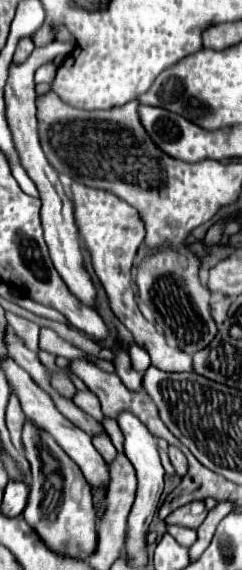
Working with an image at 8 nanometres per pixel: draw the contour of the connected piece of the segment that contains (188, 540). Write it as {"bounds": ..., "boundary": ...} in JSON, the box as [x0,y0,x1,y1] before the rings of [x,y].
{"bounds":[167,527,197,547],"boundary":[[[169,527],[167,533],[173,535],[185,547],[191,547],[195,543],[195,539],[197,539],[197,533],[193,529],[175,529],[175,527]]]}

